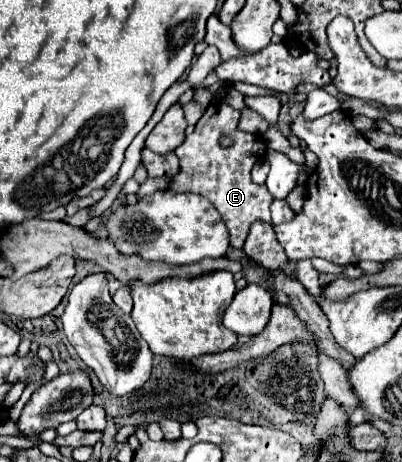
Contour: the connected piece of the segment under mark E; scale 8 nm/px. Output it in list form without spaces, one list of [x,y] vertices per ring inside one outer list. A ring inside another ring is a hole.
[[[214,101],[212,105],[208,105],[194,131],[186,135],[184,143],[174,149],[180,159],[180,171],[170,179],[168,189],[176,193],[184,191],[206,197],[222,215],[222,221],[226,221],[226,227],[230,231],[230,245],[242,249],[250,225],[256,219],[270,221],[270,205],[274,197],[268,193],[266,185],[258,185],[250,177],[254,163],[266,155],[266,141],[256,133],[242,131],[238,127],[238,121],[240,111],[232,109],[228,103]],[[222,137],[230,137],[234,143],[230,147],[222,147]]]

